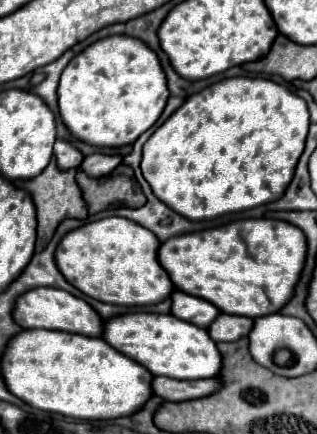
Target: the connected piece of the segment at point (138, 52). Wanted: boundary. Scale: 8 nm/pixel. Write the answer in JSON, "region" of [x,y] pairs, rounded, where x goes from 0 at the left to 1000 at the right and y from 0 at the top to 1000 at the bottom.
{"region":[[[410,81],[328,85],[240,127],[196,168],[183,242],[202,288],[284,334],[379,339],[423,329],[511,265],[530,233],[524,168],[498,127]]]}

